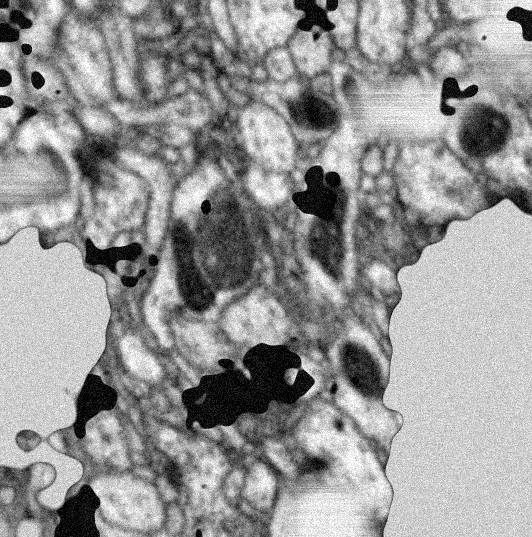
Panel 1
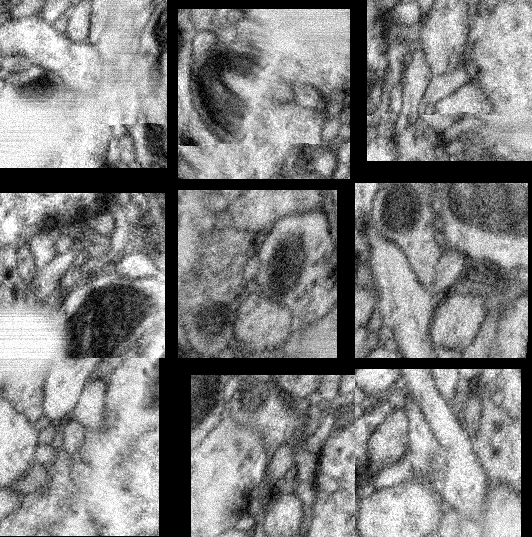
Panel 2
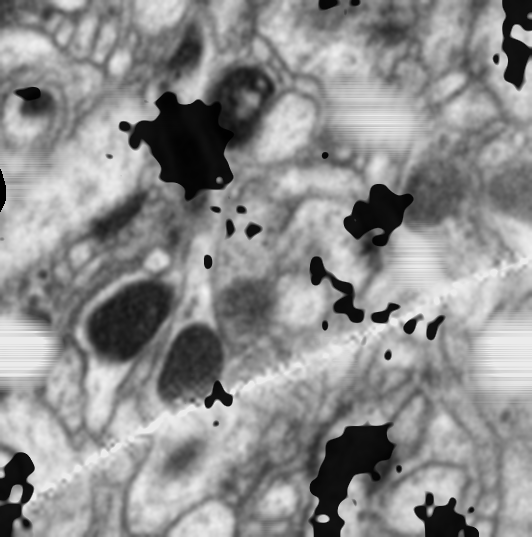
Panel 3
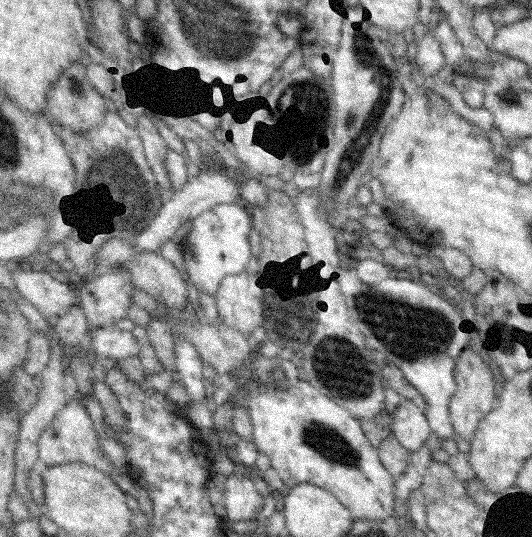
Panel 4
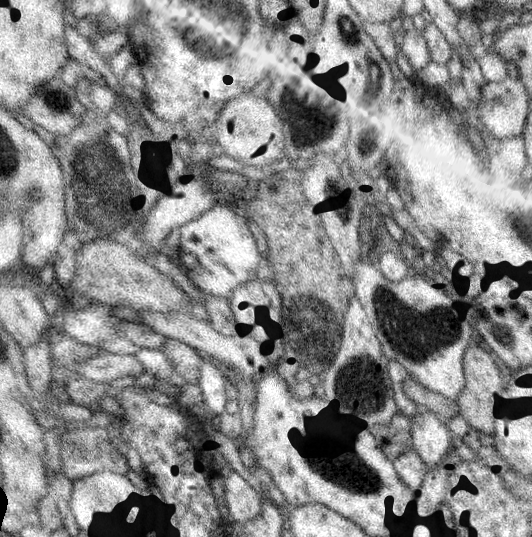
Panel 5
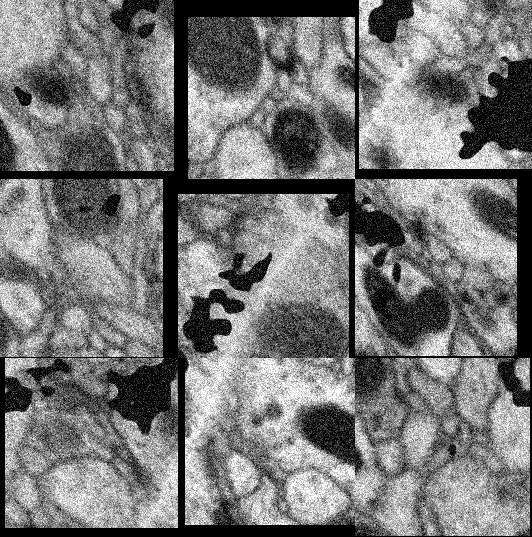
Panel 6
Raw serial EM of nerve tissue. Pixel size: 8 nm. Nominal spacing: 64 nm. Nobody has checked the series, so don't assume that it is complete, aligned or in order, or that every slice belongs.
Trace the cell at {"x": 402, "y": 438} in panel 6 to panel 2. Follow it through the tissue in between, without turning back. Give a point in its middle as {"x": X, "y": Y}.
{"x": 89, "y": 414}

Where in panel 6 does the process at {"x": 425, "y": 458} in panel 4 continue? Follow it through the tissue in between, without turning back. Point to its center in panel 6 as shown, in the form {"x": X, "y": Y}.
{"x": 397, "y": 513}

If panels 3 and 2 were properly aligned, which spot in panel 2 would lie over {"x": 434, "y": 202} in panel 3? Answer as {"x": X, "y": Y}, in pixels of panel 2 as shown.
{"x": 407, "y": 212}

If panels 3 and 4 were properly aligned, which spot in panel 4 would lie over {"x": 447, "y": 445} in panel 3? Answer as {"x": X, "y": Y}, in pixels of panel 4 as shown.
{"x": 68, "y": 441}

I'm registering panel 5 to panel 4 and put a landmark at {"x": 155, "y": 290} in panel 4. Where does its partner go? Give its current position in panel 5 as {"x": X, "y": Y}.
{"x": 159, "y": 307}

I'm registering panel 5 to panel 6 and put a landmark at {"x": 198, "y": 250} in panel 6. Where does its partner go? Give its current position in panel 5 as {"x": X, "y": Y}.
{"x": 215, "y": 220}

